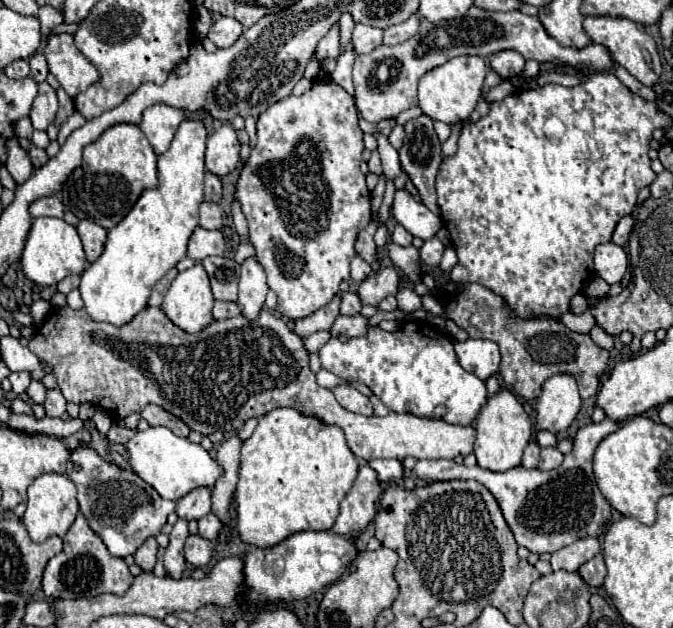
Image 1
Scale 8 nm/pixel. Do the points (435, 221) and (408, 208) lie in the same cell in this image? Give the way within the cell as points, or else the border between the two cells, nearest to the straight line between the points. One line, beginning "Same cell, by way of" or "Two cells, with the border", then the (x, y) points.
Same cell, by way of (422, 223)

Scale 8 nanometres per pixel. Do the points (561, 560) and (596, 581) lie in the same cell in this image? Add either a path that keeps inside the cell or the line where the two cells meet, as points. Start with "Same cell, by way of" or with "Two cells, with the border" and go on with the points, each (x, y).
Two cells, with the border (577, 573), (577, 570), (583, 564), (585, 564), (587, 560), (590, 560), (591, 558), (593, 558), (593, 556), (602, 553)

